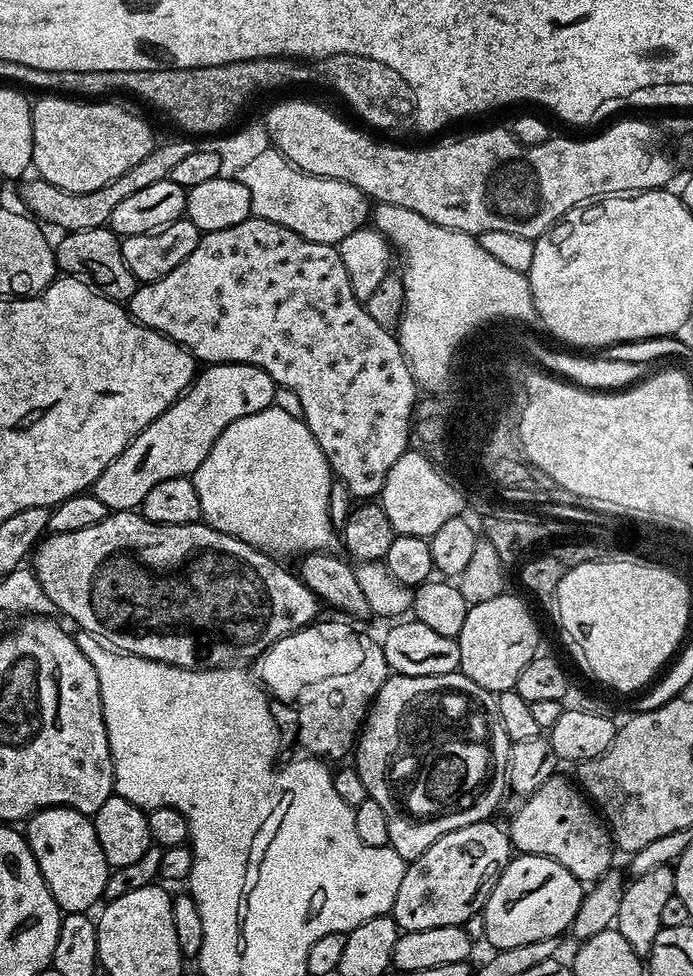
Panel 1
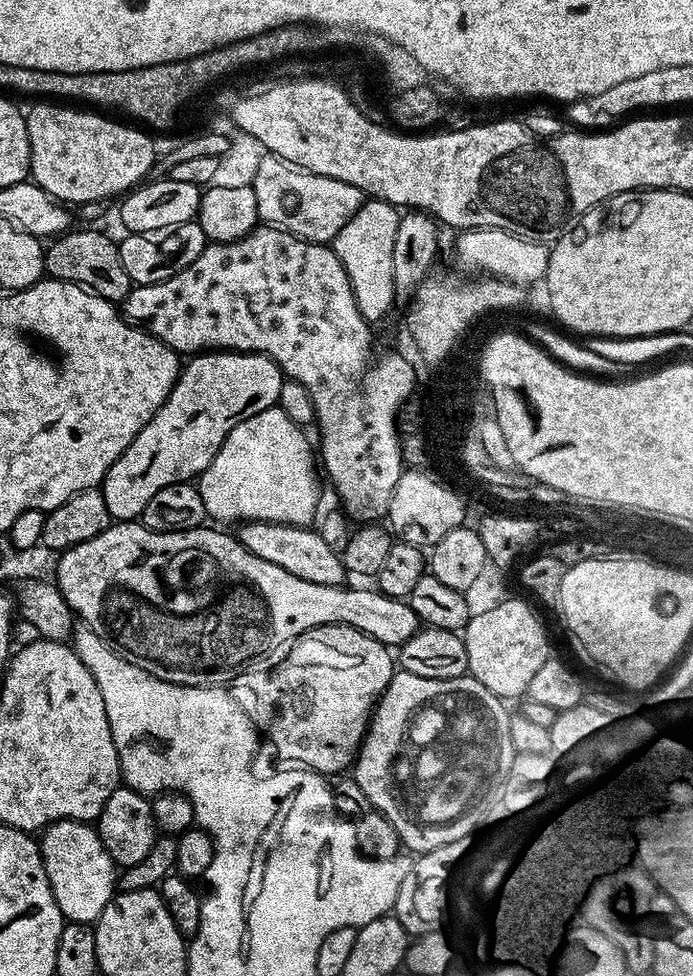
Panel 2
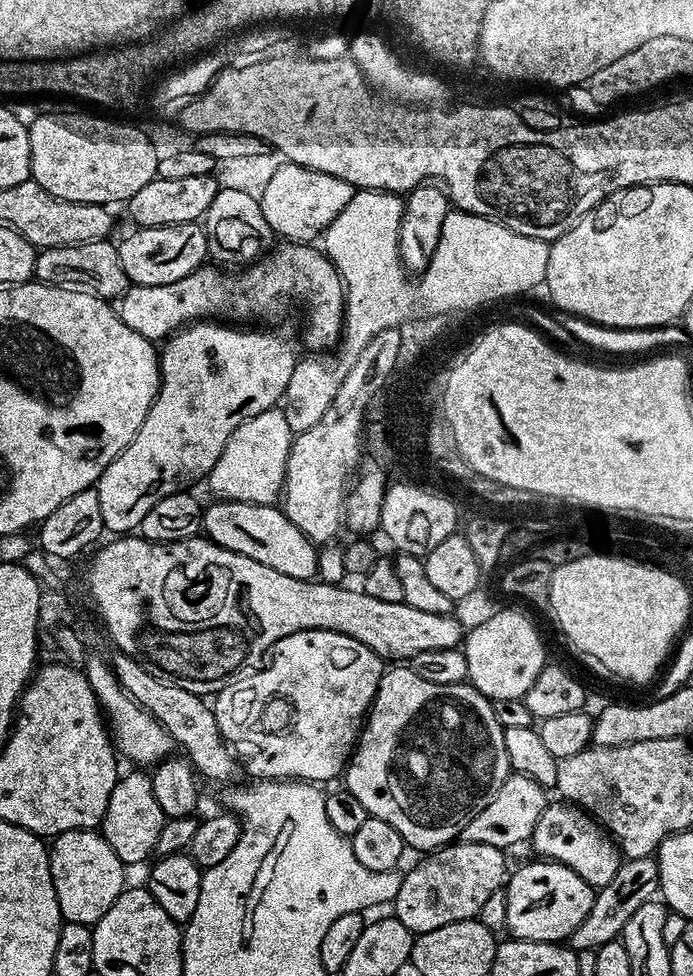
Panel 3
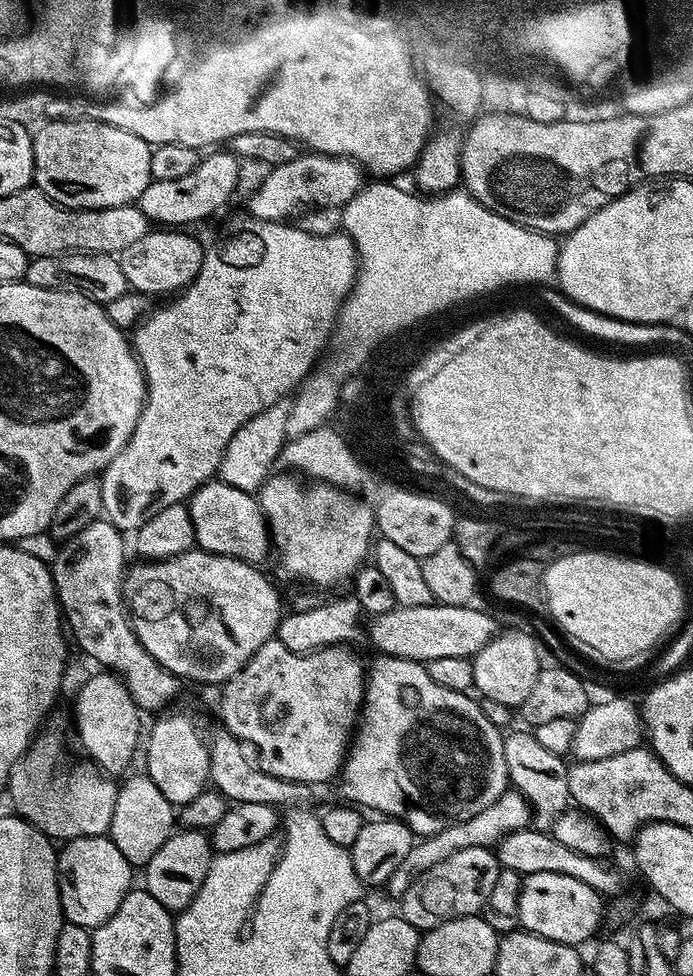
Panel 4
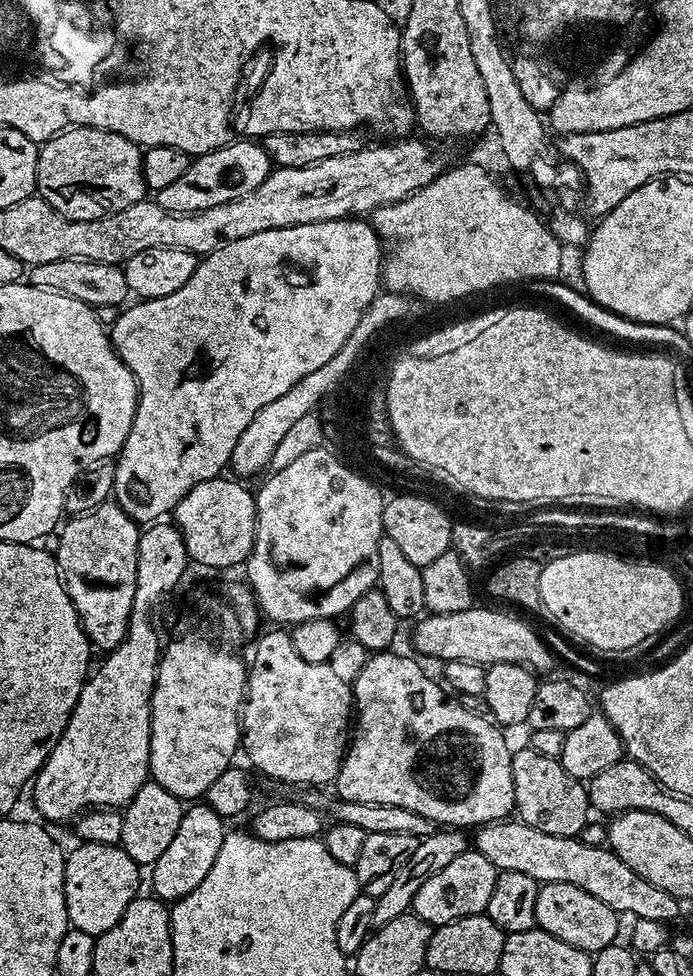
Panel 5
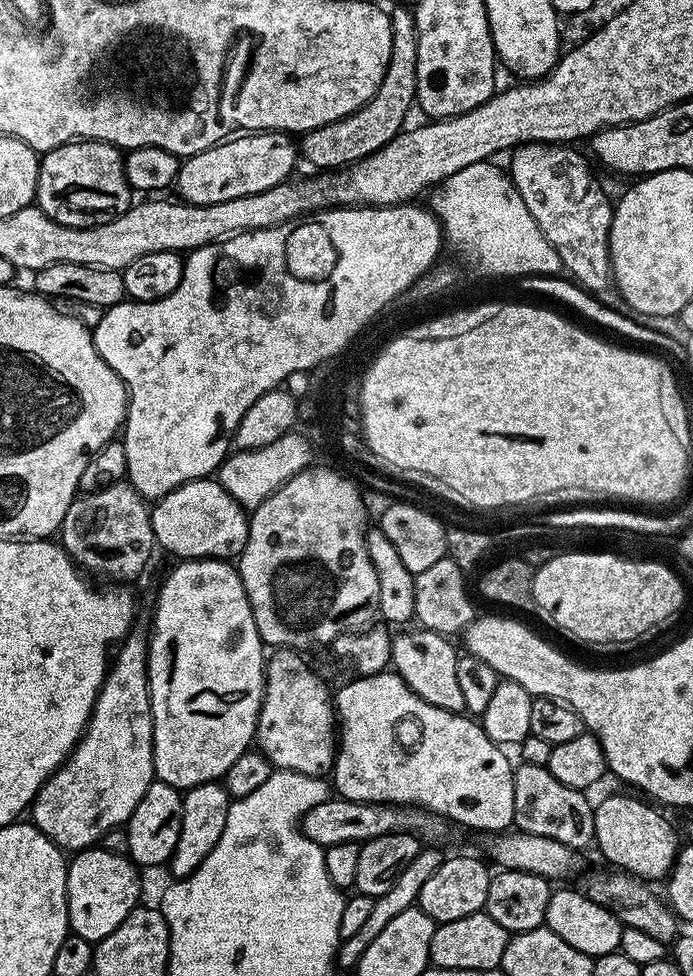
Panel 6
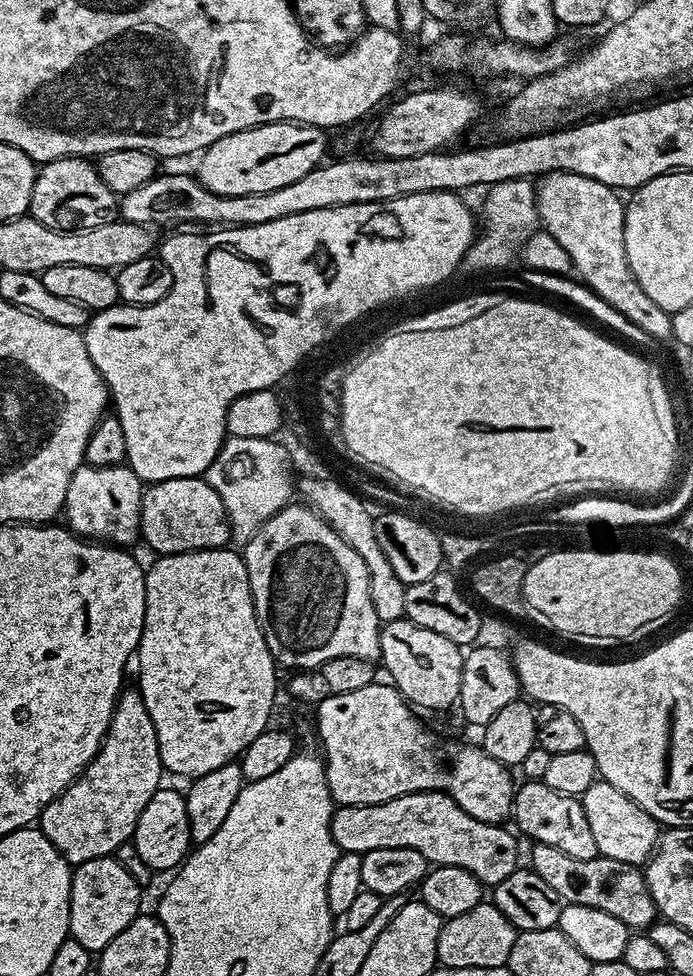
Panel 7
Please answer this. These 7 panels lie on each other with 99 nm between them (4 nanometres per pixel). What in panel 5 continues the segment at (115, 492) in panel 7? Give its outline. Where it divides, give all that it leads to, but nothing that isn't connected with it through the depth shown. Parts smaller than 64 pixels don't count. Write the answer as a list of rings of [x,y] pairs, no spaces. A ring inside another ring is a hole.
[[[109,502],[102,506],[98,506],[94,510],[90,510],[81,516],[73,516],[67,522],[69,523],[68,525],[65,523],[63,527],[59,529],[58,537],[60,536],[60,541],[57,542],[56,548],[54,547],[56,565],[60,571],[60,580],[64,584],[66,594],[70,594],[70,602],[74,602],[74,610],[78,614],[80,625],[84,627],[84,633],[88,635],[88,641],[92,643],[93,649],[100,650],[100,648],[104,648],[103,650],[111,650],[117,648],[117,646],[124,641],[124,635],[126,634],[128,623],[130,622],[130,610],[134,606],[134,586],[136,585],[136,579],[138,578],[138,544],[142,531],[141,525],[132,520],[126,514],[126,510],[122,510],[119,504],[115,502]]]

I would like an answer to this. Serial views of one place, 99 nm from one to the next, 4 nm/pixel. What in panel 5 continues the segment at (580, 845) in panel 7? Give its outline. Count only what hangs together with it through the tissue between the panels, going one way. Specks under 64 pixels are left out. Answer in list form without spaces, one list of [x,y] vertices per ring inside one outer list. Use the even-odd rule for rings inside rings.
[[[530,746],[516,748],[512,753],[514,778],[515,815],[522,823],[545,834],[579,837],[581,830],[590,823],[588,790],[581,781],[562,770],[559,760],[546,758]]]

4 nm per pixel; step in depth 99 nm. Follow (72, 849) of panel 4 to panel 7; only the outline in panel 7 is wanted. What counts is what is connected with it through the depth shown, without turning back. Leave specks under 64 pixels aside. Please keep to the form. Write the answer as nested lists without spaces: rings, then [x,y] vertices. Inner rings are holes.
[[[115,855],[90,858],[90,862],[75,865],[72,870],[72,893],[70,894],[71,939],[82,942],[86,950],[99,954],[113,938],[118,938],[135,916],[141,915],[141,885],[117,862]]]

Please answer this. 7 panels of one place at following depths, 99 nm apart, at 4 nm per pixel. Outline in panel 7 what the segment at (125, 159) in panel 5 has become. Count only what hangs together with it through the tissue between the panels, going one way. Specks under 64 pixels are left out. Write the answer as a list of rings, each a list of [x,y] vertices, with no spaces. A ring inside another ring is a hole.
[[[67,156],[39,165],[34,190],[30,198],[30,214],[42,226],[50,226],[59,232],[74,232],[109,224],[117,219],[118,197],[102,182],[100,171],[91,159],[83,156]]]

